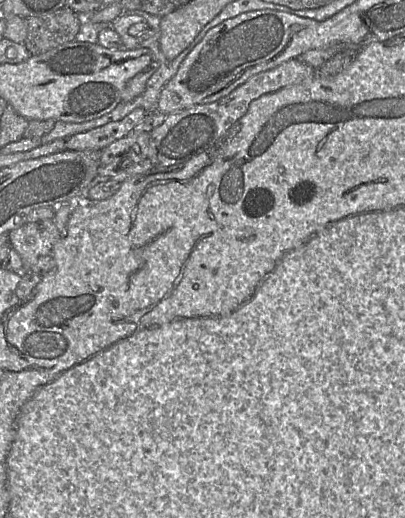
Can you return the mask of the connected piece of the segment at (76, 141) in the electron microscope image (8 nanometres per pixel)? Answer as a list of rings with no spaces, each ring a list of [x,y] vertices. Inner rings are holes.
[[[136,108],[120,121],[110,122],[104,126],[75,134],[66,139],[66,150],[102,151],[114,141],[138,129],[139,124],[147,116],[143,108]]]

